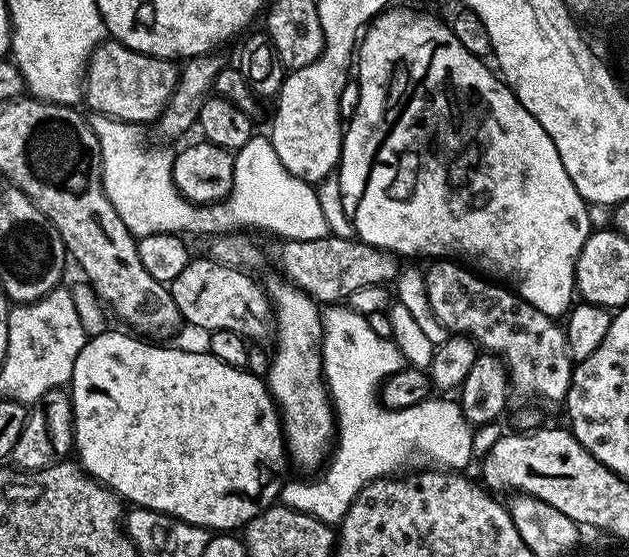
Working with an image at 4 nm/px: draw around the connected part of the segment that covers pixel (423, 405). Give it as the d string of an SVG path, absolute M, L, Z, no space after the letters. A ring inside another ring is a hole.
M328 305L323 308L322 318L324 321L324 381L328 384L328 394L332 400L332 406L336 412L337 432L334 436L335 443L330 451L330 462L319 472L320 479L312 479L309 483L292 483L285 482L282 490L280 490L279 502L285 507L301 511L307 515L313 515L315 519L322 519L326 523L333 525L339 524L344 518L344 514L350 509L350 505L354 501L354 497L358 497L358 493L367 483L372 483L375 479L382 479L388 476L396 477L401 473L407 472L409 469L447 469L457 473L465 470L464 466L472 459L472 431L473 424L469 423L468 418L462 413L459 402L448 400L448 397L438 397L435 399L429 397L423 399L418 405L414 405L410 409L402 409L401 411L390 411L384 406L383 402L378 398L378 392L381 390L382 384L389 375L398 373L400 368L405 366L404 355L399 351L392 339L386 337L378 337L378 333L374 333L374 329L370 329L370 321L367 315L360 311L355 311L350 305Z

